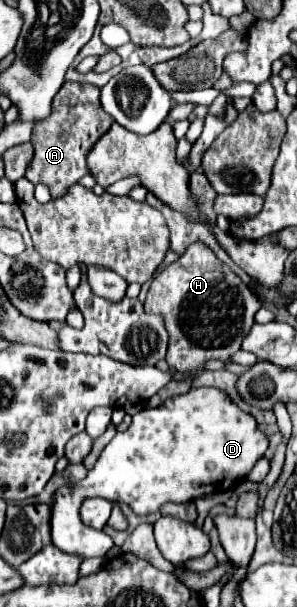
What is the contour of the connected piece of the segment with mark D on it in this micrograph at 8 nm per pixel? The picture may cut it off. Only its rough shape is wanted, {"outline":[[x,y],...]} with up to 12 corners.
{"outline":[[221,388],[133,416],[77,486],[55,492],[53,544],[114,542],[87,496],[139,516],[231,490],[269,448]]}

